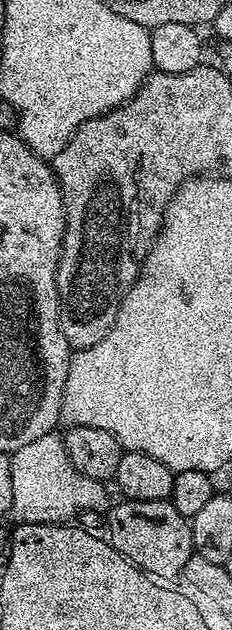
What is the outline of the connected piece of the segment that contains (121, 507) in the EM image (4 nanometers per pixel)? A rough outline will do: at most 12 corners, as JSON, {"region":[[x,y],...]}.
{"region":[[121,499],[107,539],[141,572],[173,581],[194,555],[171,500]]}

